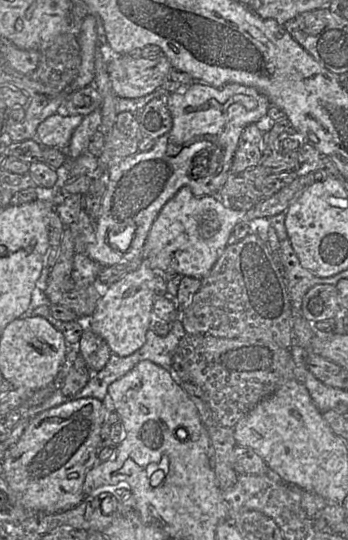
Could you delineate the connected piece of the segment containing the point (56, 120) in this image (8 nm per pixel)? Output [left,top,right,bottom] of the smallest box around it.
[36,113,83,151]

